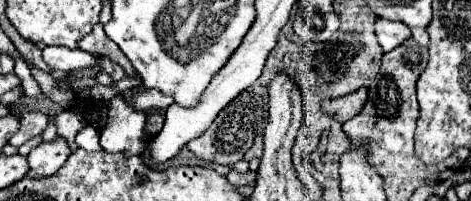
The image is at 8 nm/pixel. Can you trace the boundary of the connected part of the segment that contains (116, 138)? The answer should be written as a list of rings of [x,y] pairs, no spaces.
[[[116,95],[108,105],[106,127],[100,131],[102,149],[110,153],[122,153],[126,157],[142,155],[144,125],[146,125],[146,113],[134,109],[124,101],[124,97]]]

